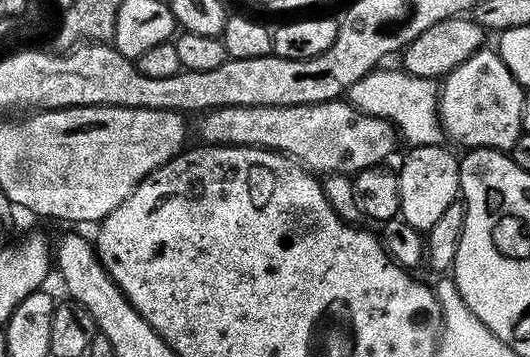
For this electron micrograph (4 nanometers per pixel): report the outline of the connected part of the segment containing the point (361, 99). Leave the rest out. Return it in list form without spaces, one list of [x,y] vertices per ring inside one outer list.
[[[377,67],[348,90],[347,100],[361,113],[381,117],[396,126],[397,134],[409,142],[409,146],[439,145],[445,140],[444,127],[438,112],[438,85],[433,78],[405,73],[403,68]]]

